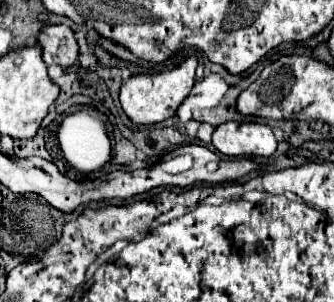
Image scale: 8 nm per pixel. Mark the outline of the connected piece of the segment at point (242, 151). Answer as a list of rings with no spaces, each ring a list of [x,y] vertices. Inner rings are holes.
[[[227,121],[213,131],[213,145],[219,153],[231,157],[269,157],[277,149],[271,127],[263,123]]]

